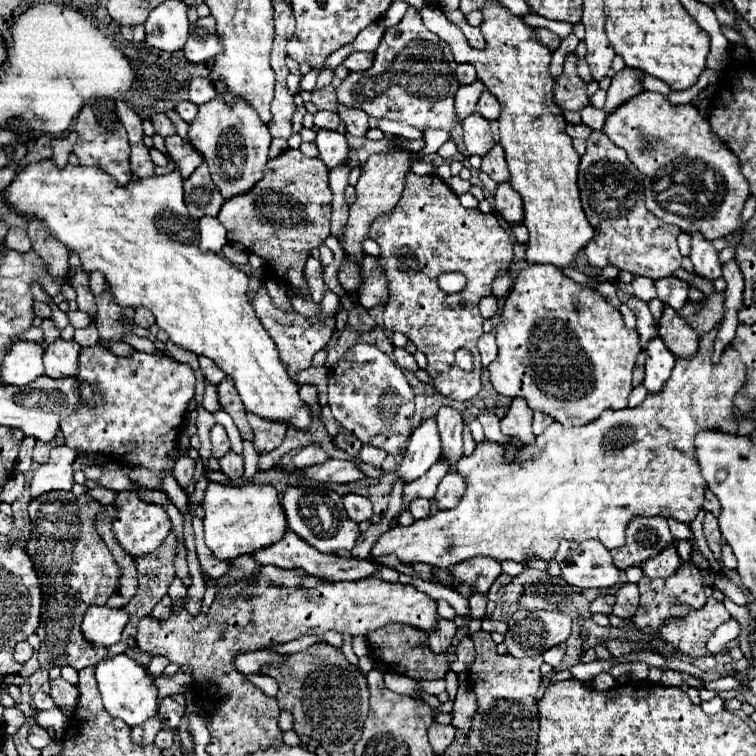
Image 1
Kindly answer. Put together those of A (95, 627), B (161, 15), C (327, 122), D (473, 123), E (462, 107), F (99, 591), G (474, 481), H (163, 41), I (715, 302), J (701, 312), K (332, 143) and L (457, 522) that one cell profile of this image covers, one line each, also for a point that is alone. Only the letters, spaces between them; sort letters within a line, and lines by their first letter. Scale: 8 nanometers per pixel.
A
B H
C
D
E
F
G L
I J
K

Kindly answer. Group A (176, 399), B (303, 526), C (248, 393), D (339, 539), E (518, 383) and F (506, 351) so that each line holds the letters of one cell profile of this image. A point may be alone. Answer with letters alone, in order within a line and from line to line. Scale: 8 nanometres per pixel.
A
B D
C
E F

